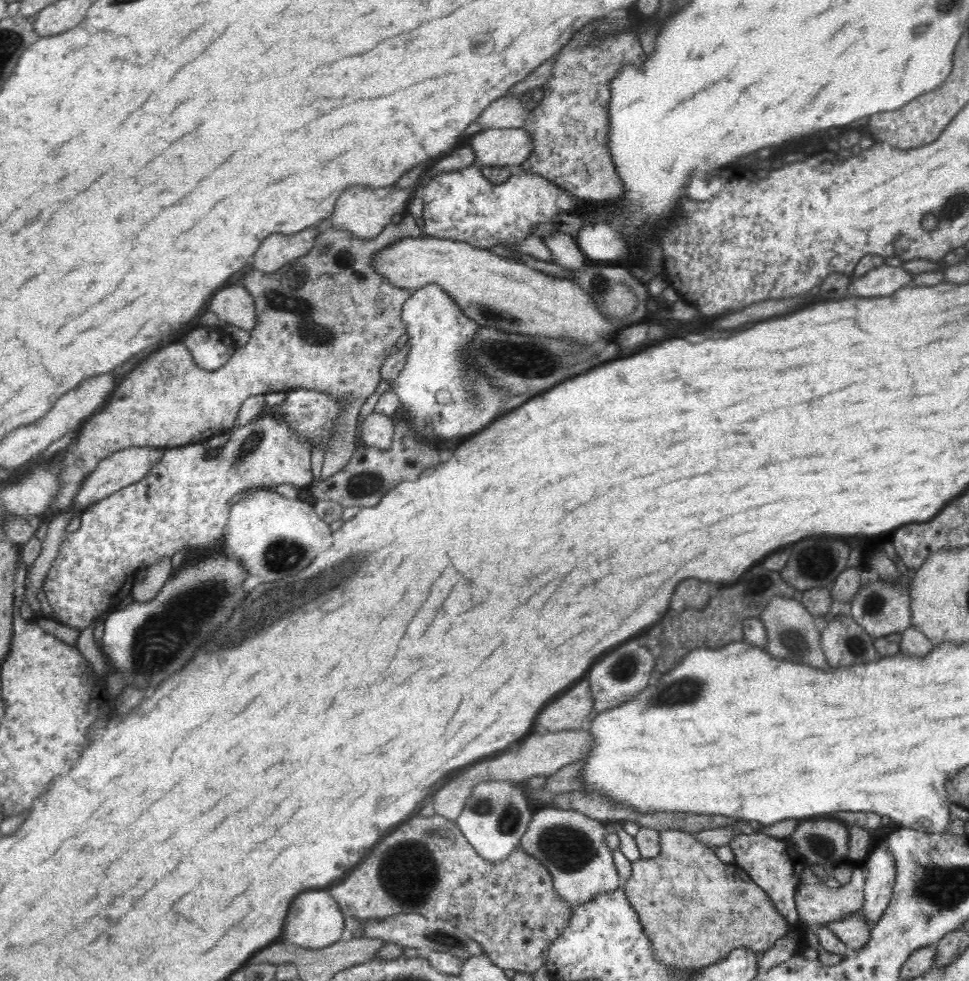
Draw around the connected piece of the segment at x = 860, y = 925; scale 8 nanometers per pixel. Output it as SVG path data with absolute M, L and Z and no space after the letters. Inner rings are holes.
M854 912L840 920L825 925L844 943L849 952L862 948L871 937L874 924L868 924L859 912Z

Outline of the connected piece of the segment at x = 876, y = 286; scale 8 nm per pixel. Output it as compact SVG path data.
M884 263L882 266L869 270L864 278L852 280L848 286L848 292L852 294L852 297L888 296L896 292L898 288L910 286L912 276L901 266L894 267Z

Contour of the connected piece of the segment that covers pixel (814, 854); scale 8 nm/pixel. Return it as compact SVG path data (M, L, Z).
M819 816L798 820L796 830L789 840L790 846L804 857L808 864L821 864L827 870L845 862L849 857L849 832L846 824L828 816Z

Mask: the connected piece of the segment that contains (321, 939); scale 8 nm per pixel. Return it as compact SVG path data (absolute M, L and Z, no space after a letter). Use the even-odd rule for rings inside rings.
M326 890L302 892L290 906L284 928L286 940L305 949L319 949L344 938L344 919L338 902Z

